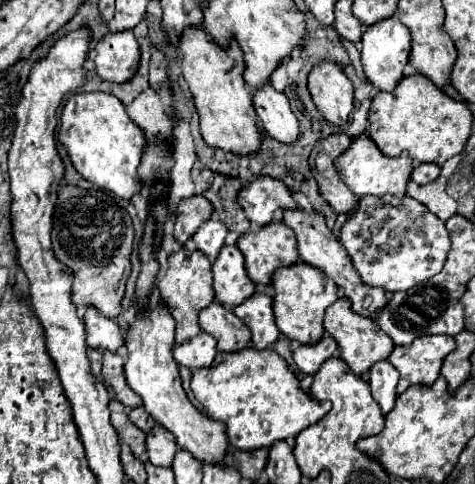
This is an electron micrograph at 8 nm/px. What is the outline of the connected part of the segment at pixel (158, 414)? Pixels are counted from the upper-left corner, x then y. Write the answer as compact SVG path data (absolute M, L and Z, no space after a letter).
M151 303L151 307L145 313L137 315L135 323L127 333L125 345L129 349L129 359L125 363L127 385L135 393L139 393L139 397L143 399L143 407L149 411L149 415L175 435L181 449L189 451L193 457L197 457L203 463L223 467L229 447L225 425L197 411L181 387L179 365L173 359L175 319L169 315L169 311L159 303Z

